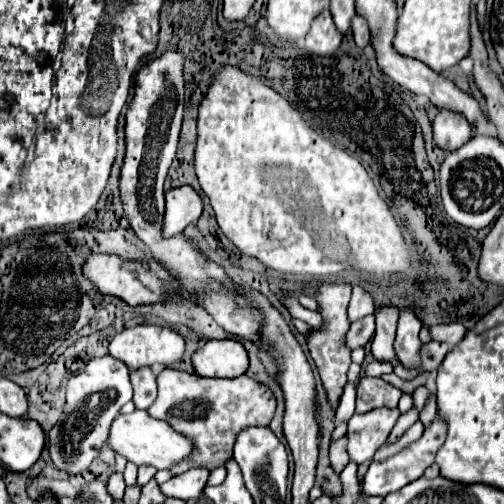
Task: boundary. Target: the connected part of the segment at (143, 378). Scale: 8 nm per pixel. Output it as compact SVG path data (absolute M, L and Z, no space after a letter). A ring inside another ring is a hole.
M138 368L130 372L134 386L134 404L138 410L148 410L156 400L156 374L152 368Z

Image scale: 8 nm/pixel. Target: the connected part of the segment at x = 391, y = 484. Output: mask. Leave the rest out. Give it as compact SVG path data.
M436 416L436 418L424 428L424 434L422 434L416 442L408 444L408 446L402 448L398 454L386 458L386 460L382 460L382 462L372 460L372 462L370 462L370 468L368 468L366 476L364 476L364 482L362 482L364 494L366 494L366 496L386 496L386 494L390 494L390 492L394 492L394 490L400 490L400 488L406 486L408 482L414 482L416 478L420 478L420 476L424 474L424 470L434 462L434 456L436 456L438 448L444 444L446 436L446 422L442 420L440 416Z

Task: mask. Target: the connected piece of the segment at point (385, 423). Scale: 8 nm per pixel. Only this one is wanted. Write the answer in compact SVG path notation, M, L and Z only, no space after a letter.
M374 408L364 414L354 414L346 434L350 460L358 464L370 462L374 452L388 440L398 416L398 408Z

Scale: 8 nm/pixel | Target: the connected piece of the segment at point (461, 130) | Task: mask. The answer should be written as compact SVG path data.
M440 110L440 114L432 122L434 142L442 150L456 150L466 144L472 136L472 126L460 112Z

